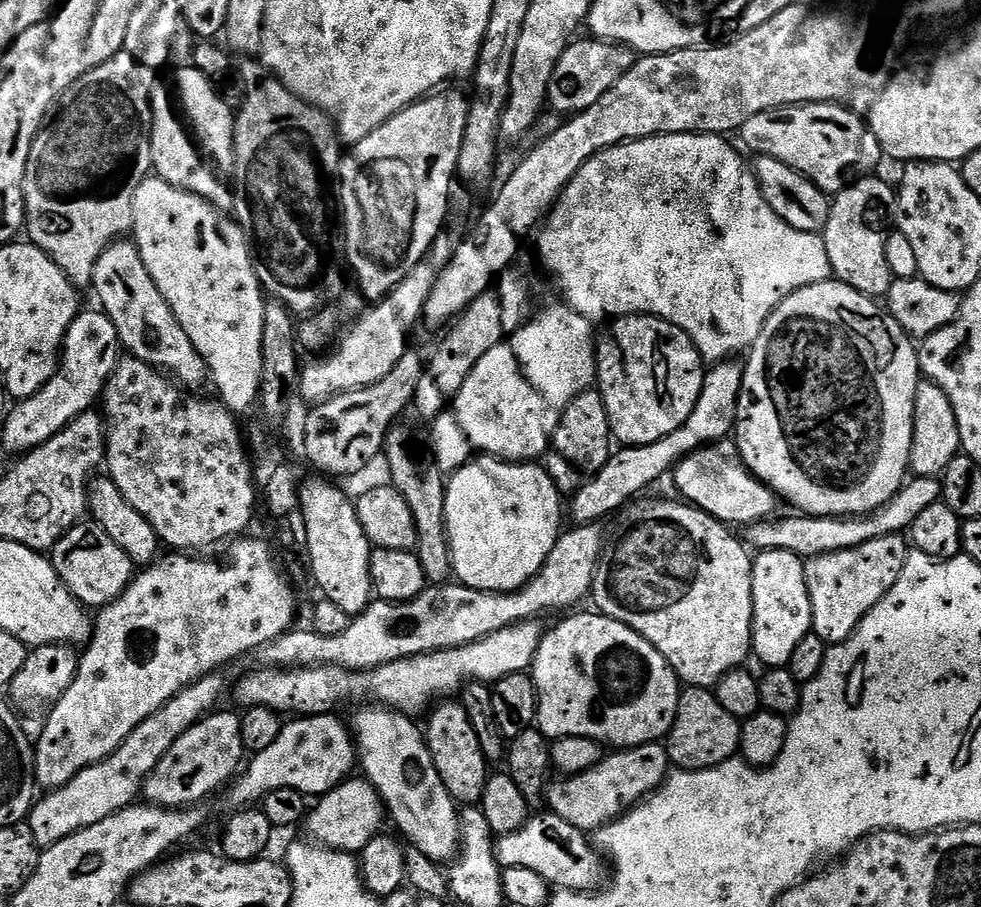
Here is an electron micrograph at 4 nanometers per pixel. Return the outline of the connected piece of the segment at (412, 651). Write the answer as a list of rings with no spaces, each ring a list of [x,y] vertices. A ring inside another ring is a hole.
[[[595,523],[572,526],[569,532],[567,529],[558,538],[554,550],[550,550],[550,558],[546,558],[542,570],[517,592],[483,592],[459,582],[449,582],[425,587],[413,600],[406,602],[392,604],[389,600],[377,599],[365,612],[351,617],[346,634],[326,638],[311,630],[289,630],[257,648],[255,663],[282,669],[332,664],[335,668],[347,668],[349,672],[369,672],[386,662],[478,642],[498,630],[506,630],[506,626],[543,617],[543,612],[563,613],[575,609],[572,607],[592,590],[596,563],[606,539],[606,532],[600,528],[603,527]]]

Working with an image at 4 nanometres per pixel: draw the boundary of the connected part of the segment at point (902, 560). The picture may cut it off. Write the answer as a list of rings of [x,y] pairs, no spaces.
[[[903,535],[887,536],[886,538],[874,538],[874,542],[865,542],[863,546],[854,546],[852,550],[838,550],[838,554],[822,554],[821,556],[813,556],[804,560],[804,573],[806,574],[806,590],[810,594],[810,610],[812,611],[812,632],[818,638],[822,638],[822,642],[829,646],[841,644],[850,638],[850,634],[854,634],[854,630],[862,622],[862,618],[866,618],[866,614],[878,607],[882,601],[887,600],[890,590],[898,582],[898,578],[904,575],[904,567],[910,558],[910,547],[904,541]]]

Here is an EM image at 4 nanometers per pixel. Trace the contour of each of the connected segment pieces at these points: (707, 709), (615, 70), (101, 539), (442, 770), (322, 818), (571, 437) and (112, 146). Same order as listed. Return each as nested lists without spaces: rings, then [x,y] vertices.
[[[685,687],[680,694],[674,726],[666,737],[668,759],[677,769],[686,772],[717,768],[739,753],[740,725],[741,721],[718,702],[715,691]]]
[[[587,38],[588,40],[573,39],[568,49],[558,58],[558,66],[554,66],[554,74],[550,78],[548,87],[549,109],[561,112],[561,117],[571,118],[578,112],[585,112],[606,90],[610,90],[631,70],[634,63],[634,53],[632,49],[624,47],[622,44],[614,44],[611,40],[598,40]]]
[[[91,522],[75,524],[50,549],[50,559],[58,578],[88,610],[103,610],[107,604],[115,602],[134,579],[134,565],[122,546],[115,544],[106,530]]]
[[[440,702],[431,709],[428,718],[428,728],[426,724],[428,749],[446,790],[457,805],[479,805],[490,777],[488,770],[490,763],[483,756],[481,743],[478,742],[468,713],[460,702]]]
[[[366,778],[356,779],[345,780],[315,801],[306,820],[306,825],[312,831],[311,839],[315,843],[323,844],[325,848],[332,848],[336,852],[358,854],[366,846],[366,842],[370,842],[370,838],[377,836],[385,827],[386,809],[380,793]]]
[[[591,388],[576,395],[563,412],[544,462],[556,488],[562,494],[576,492],[609,460],[612,453],[610,442],[612,443],[612,435],[609,430],[608,415],[599,389]]]
[[[119,52],[110,62],[90,70],[65,90],[58,101],[58,111],[40,129],[30,150],[24,179],[27,239],[64,271],[77,290],[91,289],[98,258],[112,243],[132,232],[134,194],[138,194],[138,186],[153,171],[152,90],[158,83],[156,76],[153,69],[138,62],[129,52]]]

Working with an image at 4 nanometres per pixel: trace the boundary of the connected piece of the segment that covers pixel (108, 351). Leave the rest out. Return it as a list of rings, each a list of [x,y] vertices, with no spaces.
[[[81,310],[70,322],[66,330],[64,347],[60,353],[60,366],[56,373],[34,394],[25,400],[17,400],[11,406],[8,417],[4,420],[4,448],[15,454],[27,454],[38,446],[50,442],[54,434],[58,434],[70,422],[74,422],[84,412],[93,407],[92,404],[101,399],[104,387],[114,374],[117,362],[122,359],[122,349],[118,330],[114,330],[114,322],[103,310],[88,312]]]

